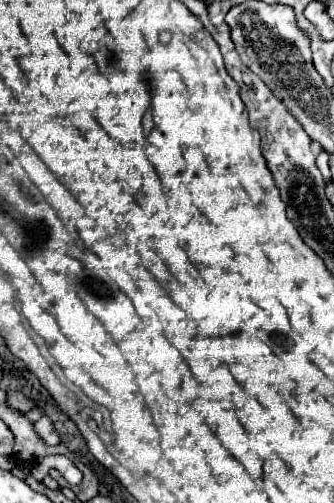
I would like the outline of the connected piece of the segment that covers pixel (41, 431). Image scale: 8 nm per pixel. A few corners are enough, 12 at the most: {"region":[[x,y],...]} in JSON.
{"region":[[47,416],[34,423],[34,430],[49,446],[60,442]]}

